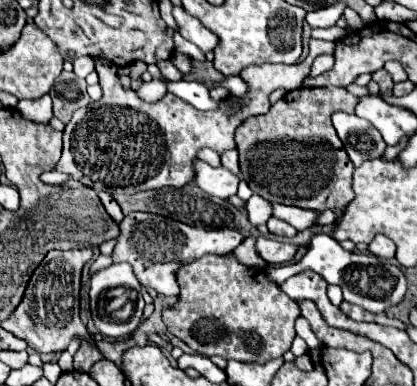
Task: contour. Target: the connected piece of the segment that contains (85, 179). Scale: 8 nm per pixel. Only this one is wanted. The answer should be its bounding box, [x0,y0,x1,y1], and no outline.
[55,38,335,194]

